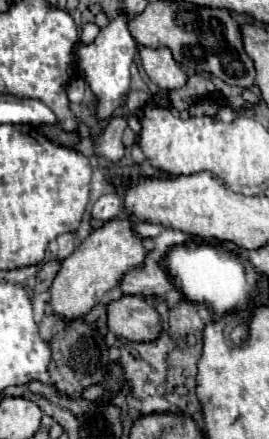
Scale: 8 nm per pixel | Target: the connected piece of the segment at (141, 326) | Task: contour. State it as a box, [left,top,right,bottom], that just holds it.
[106,296,160,342]

